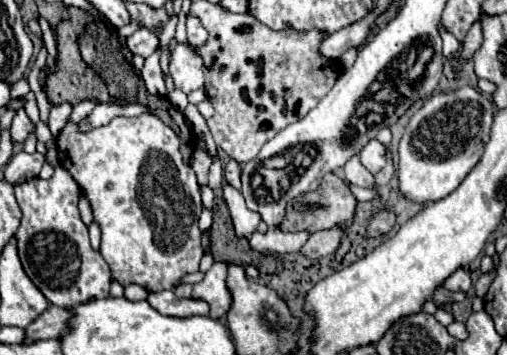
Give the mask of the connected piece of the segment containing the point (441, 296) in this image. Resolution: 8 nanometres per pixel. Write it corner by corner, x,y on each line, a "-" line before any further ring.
439,288
439,290
435,292
435,296
433,296
433,300
435,300
437,306
449,304
449,302
461,302
463,298
465,298
463,292
449,292
449,290
445,290
445,288

